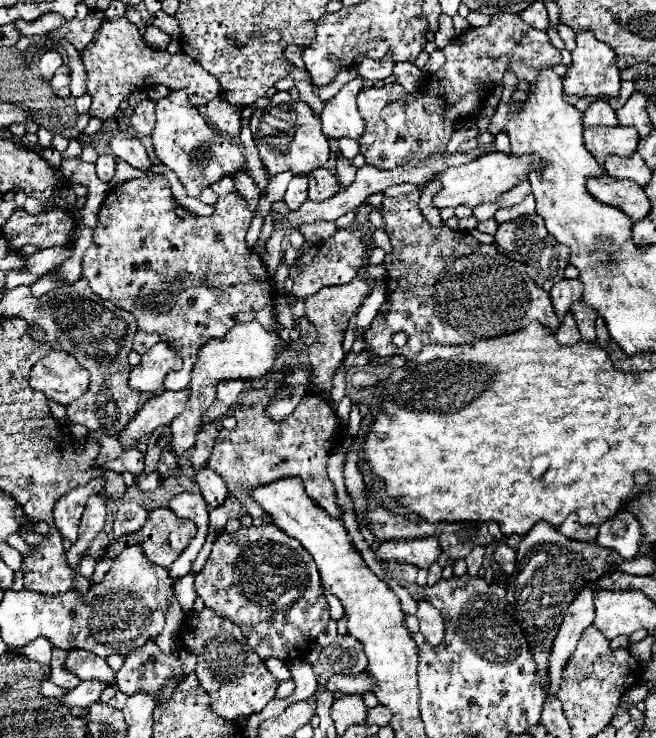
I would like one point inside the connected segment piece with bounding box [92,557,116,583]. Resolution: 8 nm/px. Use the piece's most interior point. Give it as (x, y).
(105, 563)

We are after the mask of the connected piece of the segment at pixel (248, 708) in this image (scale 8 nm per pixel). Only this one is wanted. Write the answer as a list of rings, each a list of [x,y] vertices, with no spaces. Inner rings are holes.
[[[202,609],[200,613],[192,611],[188,617],[190,619],[186,621],[192,623],[182,623],[180,641],[198,657],[196,677],[212,699],[212,711],[232,721],[262,711],[274,697],[278,681],[270,675],[264,661],[248,647],[242,629],[236,623],[214,615],[210,609]]]

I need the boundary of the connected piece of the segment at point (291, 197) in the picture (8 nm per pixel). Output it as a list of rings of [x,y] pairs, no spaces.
[[[294,175],[290,185],[288,185],[286,197],[284,197],[286,205],[290,209],[298,209],[308,199],[306,191],[308,191],[308,179],[306,179],[306,175]]]

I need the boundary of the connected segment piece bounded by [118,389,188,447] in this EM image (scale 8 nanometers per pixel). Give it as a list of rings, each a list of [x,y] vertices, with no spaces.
[[[162,391],[160,395],[148,399],[136,417],[126,425],[126,429],[118,435],[122,447],[136,447],[136,443],[152,433],[160,425],[170,425],[176,415],[184,411],[188,401],[188,391]]]

